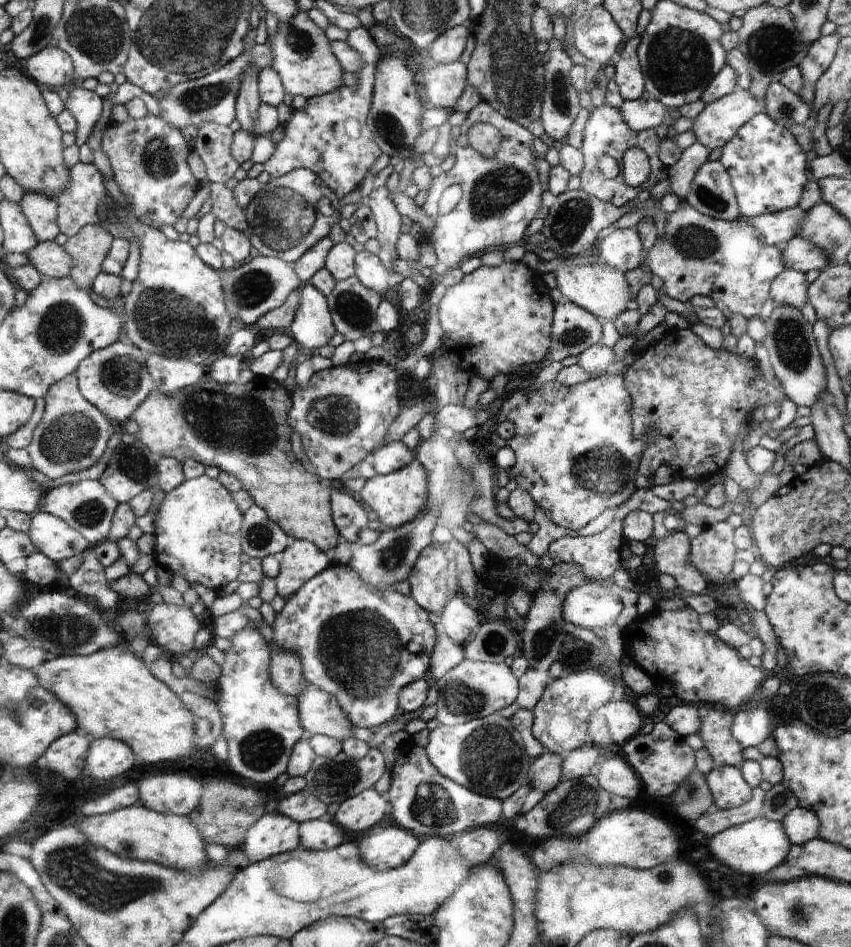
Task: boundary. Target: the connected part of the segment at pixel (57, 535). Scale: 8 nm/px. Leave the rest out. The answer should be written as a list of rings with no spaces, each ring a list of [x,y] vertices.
[[[41,510],[34,518],[30,538],[48,558],[63,563],[92,547],[91,542],[72,525],[54,514]]]

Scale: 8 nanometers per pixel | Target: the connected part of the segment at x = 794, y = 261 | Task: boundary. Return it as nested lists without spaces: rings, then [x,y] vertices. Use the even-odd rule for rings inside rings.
[[[792,237],[788,242],[779,247],[784,255],[782,262],[785,263],[785,268],[788,270],[795,270],[796,272],[806,274],[810,270],[821,270],[826,265],[830,265],[822,251],[811,242],[808,242],[806,238]]]

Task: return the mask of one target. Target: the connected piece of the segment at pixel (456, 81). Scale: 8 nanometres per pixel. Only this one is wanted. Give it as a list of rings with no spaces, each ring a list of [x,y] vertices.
[[[466,61],[428,62],[428,72],[424,74],[426,86],[421,88],[423,99],[435,108],[454,108],[462,93],[468,88]]]

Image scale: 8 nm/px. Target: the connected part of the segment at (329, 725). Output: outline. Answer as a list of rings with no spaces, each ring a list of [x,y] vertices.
[[[308,684],[308,688],[297,697],[300,703],[301,725],[308,737],[328,735],[343,743],[352,736],[352,723],[345,710],[334,696]]]

